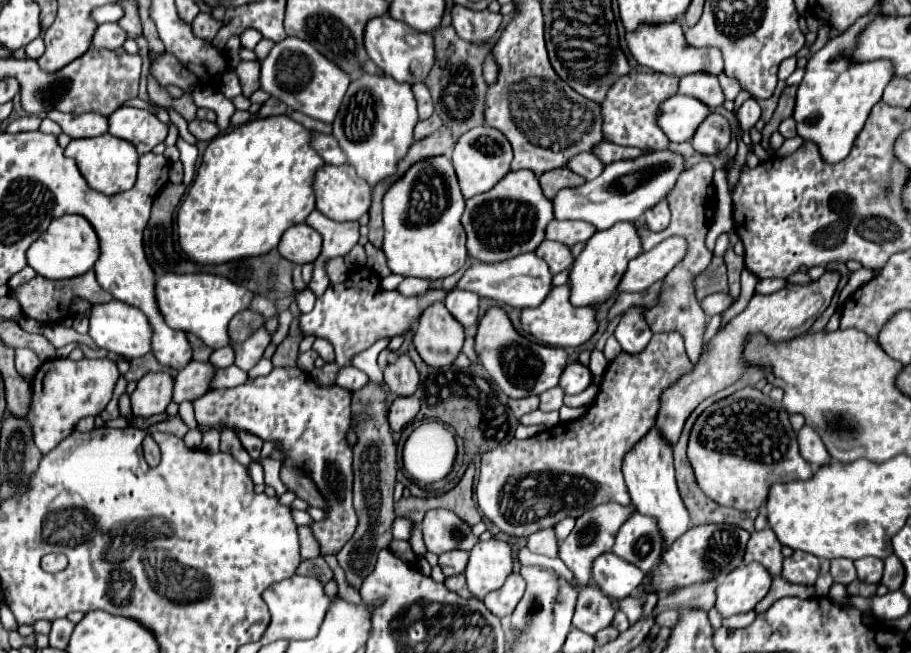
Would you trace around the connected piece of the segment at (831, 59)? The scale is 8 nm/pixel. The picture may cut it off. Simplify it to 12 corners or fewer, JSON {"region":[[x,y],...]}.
{"region":[[864,21],[808,59],[792,115],[826,163],[850,153],[894,75],[852,65]]}

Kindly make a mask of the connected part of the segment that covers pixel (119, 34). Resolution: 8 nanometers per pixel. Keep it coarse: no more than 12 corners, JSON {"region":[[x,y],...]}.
{"region":[[118,23],[98,25],[92,47],[118,49],[126,33]]}

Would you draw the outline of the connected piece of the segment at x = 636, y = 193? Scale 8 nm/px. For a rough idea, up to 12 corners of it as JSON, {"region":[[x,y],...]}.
{"region":[[672,149],[606,165],[562,189],[560,221],[608,229],[670,195],[688,165]]}

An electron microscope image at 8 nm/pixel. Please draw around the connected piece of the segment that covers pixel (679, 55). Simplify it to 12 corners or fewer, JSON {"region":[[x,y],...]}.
{"region":[[680,23],[638,25],[626,43],[638,65],[678,75],[722,71],[716,47],[684,41]]}

